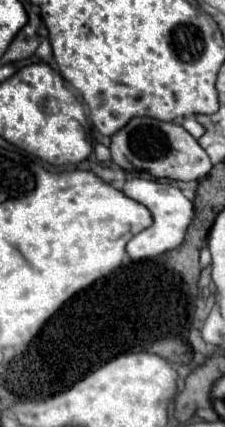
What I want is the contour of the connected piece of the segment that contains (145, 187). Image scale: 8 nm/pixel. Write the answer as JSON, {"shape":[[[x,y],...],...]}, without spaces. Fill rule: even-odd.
{"shape":[[[131,178],[131,180],[125,182],[123,192],[129,198],[145,204],[153,214],[153,224],[147,230],[139,232],[135,238],[131,238],[129,244],[127,244],[127,254],[131,256],[131,260],[153,258],[153,256],[159,256],[163,252],[169,252],[169,250],[175,250],[175,248],[181,246],[181,242],[185,238],[185,232],[187,232],[187,228],[189,228],[189,224],[193,220],[193,202],[187,200],[177,186],[157,182],[157,180]]]}

